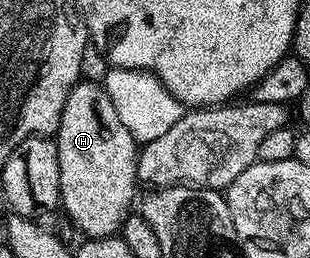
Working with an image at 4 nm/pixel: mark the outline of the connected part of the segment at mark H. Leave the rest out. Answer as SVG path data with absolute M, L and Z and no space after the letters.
M80 81L72 89L72 93L68 93L68 101L62 110L60 117L60 125L56 132L56 142L58 144L58 164L60 165L60 193L62 198L60 200L61 210L66 210L66 215L83 231L83 236L92 239L104 239L113 236L115 232L121 228L122 222L126 220L126 216L131 214L134 203L134 187L138 183L138 153L140 150L139 144L135 143L132 133L128 133L128 129L124 129L124 121L120 121L120 117L116 117L116 109L112 105L112 101L106 95L105 86L94 83L86 83L87 81Z

